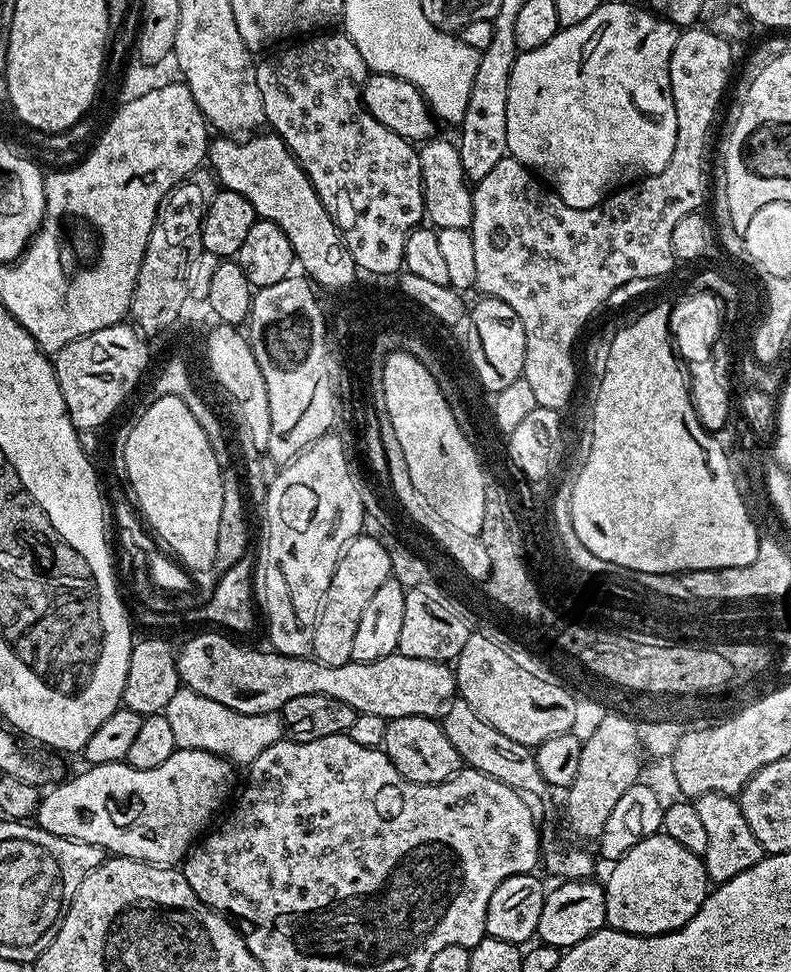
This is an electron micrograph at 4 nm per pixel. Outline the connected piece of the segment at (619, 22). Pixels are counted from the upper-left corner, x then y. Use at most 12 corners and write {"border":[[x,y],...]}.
{"border":[[601,2],[520,52],[508,150],[566,206],[662,174],[678,28]]}

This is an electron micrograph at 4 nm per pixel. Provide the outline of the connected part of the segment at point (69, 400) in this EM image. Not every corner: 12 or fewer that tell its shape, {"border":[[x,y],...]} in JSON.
{"border":[[121,322],[70,341],[54,367],[77,429],[102,426],[148,364]]}

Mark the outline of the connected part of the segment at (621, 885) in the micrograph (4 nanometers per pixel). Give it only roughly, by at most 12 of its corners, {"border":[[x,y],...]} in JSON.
{"border":[[657,834],[611,865],[607,927],[676,932],[710,891],[699,856]]}

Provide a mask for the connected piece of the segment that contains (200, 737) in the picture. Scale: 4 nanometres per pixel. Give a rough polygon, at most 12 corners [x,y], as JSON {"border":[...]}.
{"border":[[185,687],[166,715],[177,748],[236,766],[285,735],[280,712],[238,714]]}

